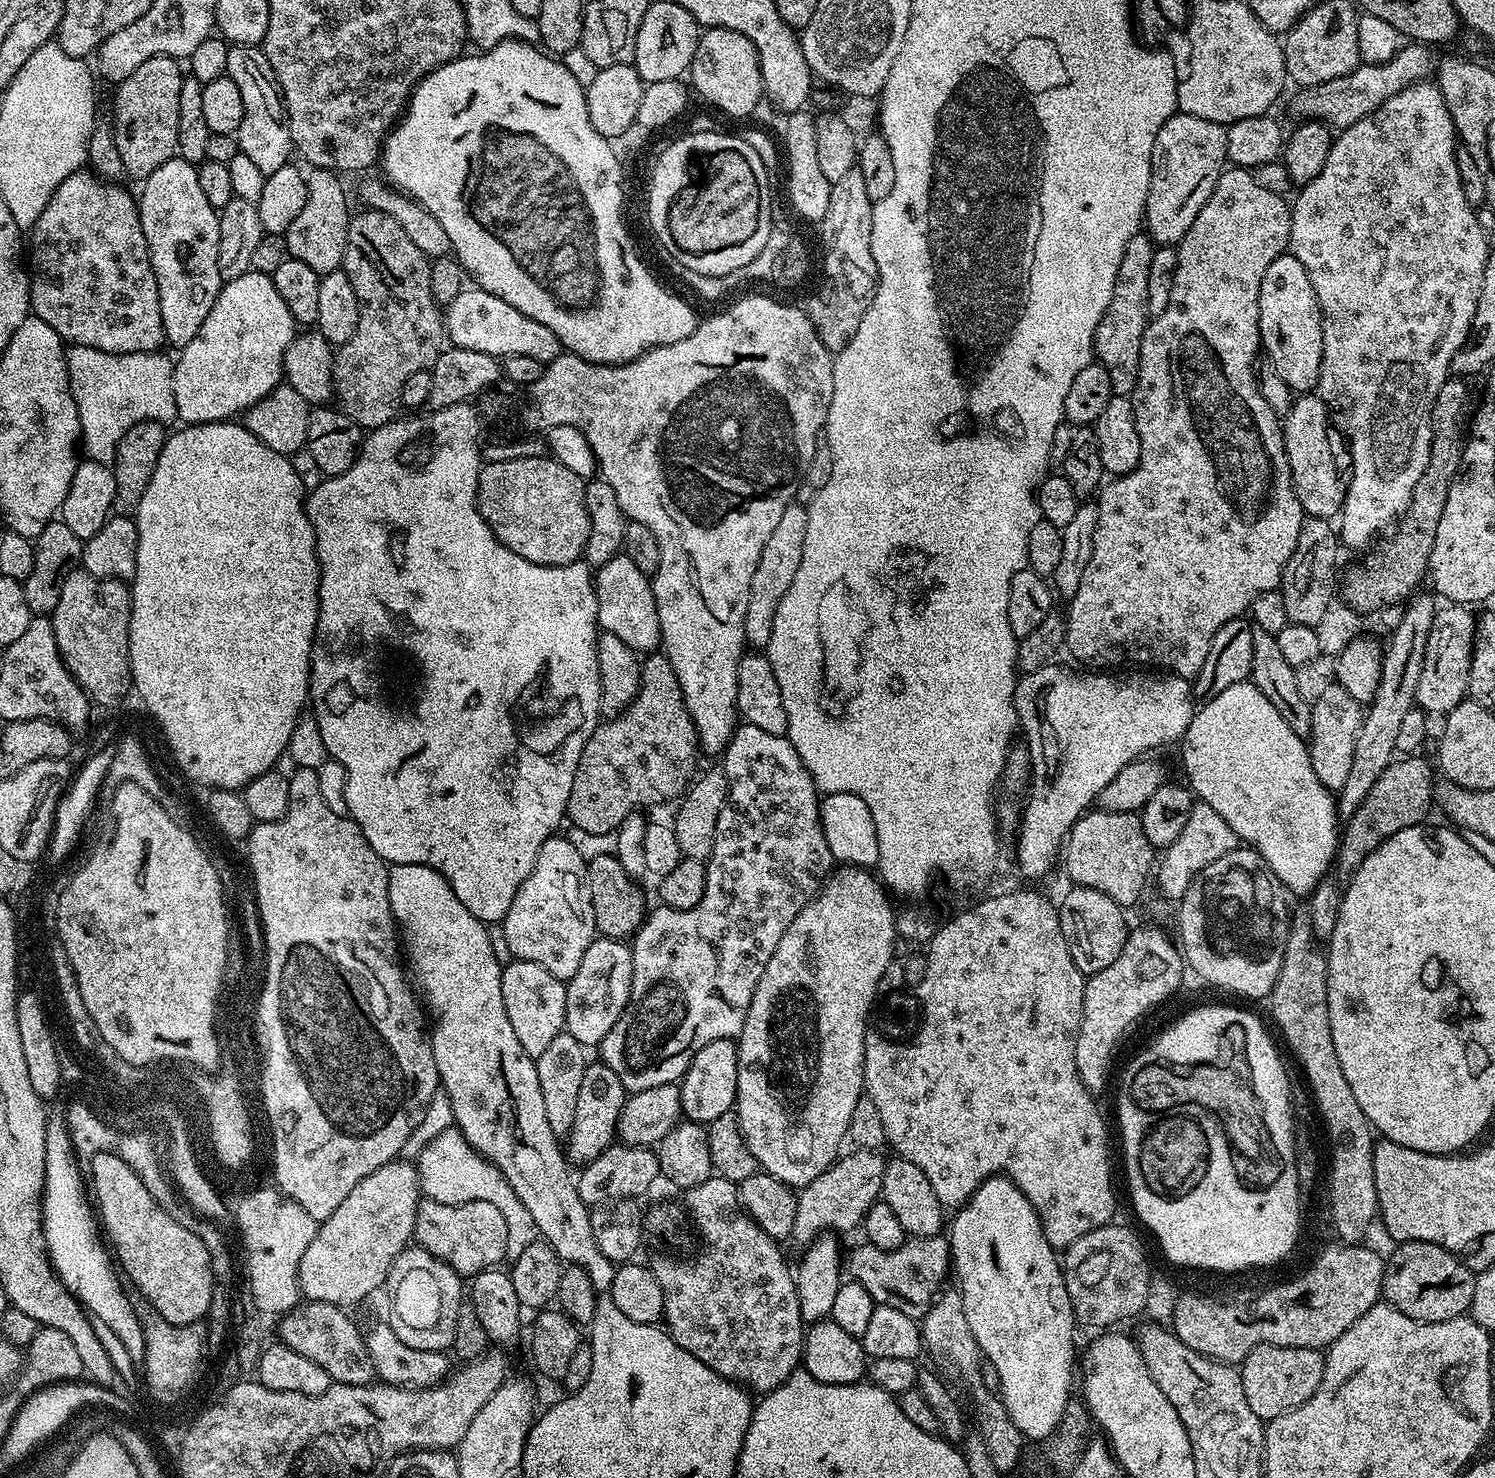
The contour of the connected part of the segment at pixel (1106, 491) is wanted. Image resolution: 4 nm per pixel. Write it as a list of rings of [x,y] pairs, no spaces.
[[[1228,166],[1221,172],[1206,206],[1198,210],[1198,218],[1194,218],[1190,230],[1186,230],[1186,234],[1180,239],[1176,248],[1178,266],[1174,270],[1174,290],[1170,290],[1172,305],[1162,310],[1162,314],[1151,317],[1144,329],[1138,382],[1130,397],[1138,426],[1138,442],[1142,442],[1142,458],[1130,474],[1109,479],[1099,489],[1100,500],[1095,501],[1098,526],[1094,530],[1094,554],[1090,554],[1090,562],[1082,574],[1082,582],[1078,582],[1078,594],[1074,594],[1067,605],[1064,642],[1066,652],[1077,660],[1077,665],[1087,666],[1092,670],[1112,670],[1115,669],[1112,668],[1115,664],[1140,664],[1136,666],[1163,670],[1191,681],[1202,670],[1202,662],[1206,662],[1206,654],[1210,654],[1210,642],[1217,630],[1226,626],[1226,622],[1241,619],[1251,609],[1258,594],[1279,589],[1284,567],[1286,562],[1290,562],[1298,546],[1298,534],[1306,517],[1294,490],[1290,462],[1286,458],[1281,417],[1270,406],[1266,406],[1266,398],[1262,398],[1260,393],[1256,355],[1259,357],[1262,352],[1258,318],[1262,278],[1266,278],[1266,269],[1270,267],[1270,262],[1289,251],[1291,229],[1292,210],[1289,201],[1283,195],[1266,190],[1266,186],[1259,184],[1249,169]]]

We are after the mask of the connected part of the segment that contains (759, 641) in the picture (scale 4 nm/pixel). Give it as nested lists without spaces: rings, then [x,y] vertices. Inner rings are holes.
[[[794,502],[786,506],[782,518],[774,525],[762,554],[758,557],[758,566],[754,566],[754,578],[750,578],[750,602],[746,602],[744,619],[744,643],[749,649],[767,649],[770,634],[774,634],[774,614],[778,614],[778,602],[786,598],[798,566],[802,566],[802,546],[806,546],[806,522],[808,509],[803,503]]]

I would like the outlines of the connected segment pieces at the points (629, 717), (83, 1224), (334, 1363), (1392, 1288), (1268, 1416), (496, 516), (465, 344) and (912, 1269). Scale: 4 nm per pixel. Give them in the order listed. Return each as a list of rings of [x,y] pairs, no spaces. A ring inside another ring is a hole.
[[[663,654],[645,655],[640,666],[638,694],[621,716],[597,723],[594,734],[590,734],[582,750],[578,770],[574,774],[574,786],[570,786],[570,802],[566,813],[571,827],[586,830],[586,834],[615,832],[631,812],[644,810],[647,804],[679,801],[697,771],[696,752],[698,753],[696,727],[686,708],[682,686],[678,686],[674,666]]]
[[[63,1111],[48,1112],[44,1161],[46,1162],[42,1197],[44,1237],[48,1256],[52,1260],[52,1269],[60,1281],[68,1287],[70,1294],[83,1304],[89,1317],[101,1329],[109,1328],[112,1331],[113,1338],[124,1347],[124,1356],[134,1362],[142,1362],[146,1354],[146,1338],[142,1338],[142,1326],[134,1314],[134,1306],[130,1302],[126,1288],[120,1285],[121,1277],[118,1275],[117,1265],[98,1231],[98,1220],[94,1215],[89,1193],[86,1191],[85,1177],[83,1180],[76,1173],[78,1161]]]
[[[324,1301],[301,1302],[291,1312],[279,1317],[279,1343],[290,1346],[290,1350],[298,1350],[298,1354],[310,1358],[310,1362],[318,1362],[318,1366],[322,1366],[322,1370],[326,1370],[328,1377],[335,1383],[350,1386],[373,1383],[377,1375],[367,1349],[365,1333],[347,1314],[343,1307]]]
[[[1406,1240],[1399,1245],[1400,1248],[1391,1257],[1387,1257],[1384,1265],[1383,1299],[1393,1304],[1402,1314],[1415,1320],[1430,1322],[1446,1322],[1465,1315],[1471,1309],[1474,1298],[1474,1282],[1476,1273],[1465,1266],[1459,1256],[1437,1244],[1422,1242],[1421,1240]]]
[[[1260,1344],[1239,1365],[1242,1378],[1242,1391],[1246,1394],[1246,1402],[1250,1410],[1258,1414],[1262,1421],[1273,1420],[1298,1406],[1302,1406],[1318,1390],[1322,1382],[1322,1370],[1324,1369],[1324,1352],[1314,1348],[1287,1348],[1286,1346],[1274,1346],[1273,1344]]]
[[[543,455],[485,463],[479,472],[477,508],[500,542],[535,565],[577,563],[589,538],[585,479]]]
[[[465,286],[458,298],[446,305],[446,336],[458,348],[497,358],[526,354],[526,358],[538,358],[538,362],[545,366],[562,352],[554,330],[546,330],[546,326],[534,322],[534,318],[526,318],[522,310],[514,310],[514,306],[502,302],[498,294],[490,294],[475,286]]]
[[[943,1235],[905,1239],[904,1244],[893,1252],[883,1252],[878,1250],[878,1246],[860,1242],[860,1245],[846,1256],[847,1275],[866,1286],[872,1300],[877,1304],[894,1306],[902,1310],[902,1314],[913,1318],[923,1317],[938,1293],[945,1287],[944,1279],[950,1276],[951,1264],[952,1250]]]

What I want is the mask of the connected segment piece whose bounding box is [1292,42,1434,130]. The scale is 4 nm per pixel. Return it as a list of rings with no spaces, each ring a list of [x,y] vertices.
[[[1415,42],[1405,43],[1394,58],[1385,64],[1361,63],[1355,72],[1342,74],[1342,78],[1334,78],[1330,82],[1322,82],[1313,88],[1300,88],[1292,100],[1292,108],[1300,118],[1319,120],[1336,130],[1354,126],[1362,118],[1374,114],[1387,100],[1394,98],[1411,84],[1427,81],[1434,72],[1434,59],[1427,47]]]

